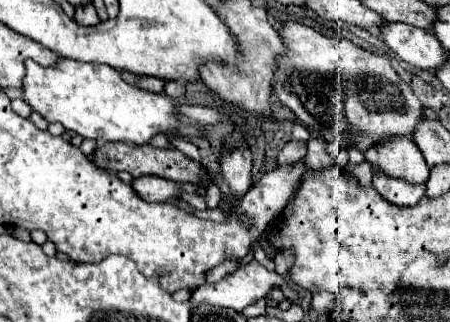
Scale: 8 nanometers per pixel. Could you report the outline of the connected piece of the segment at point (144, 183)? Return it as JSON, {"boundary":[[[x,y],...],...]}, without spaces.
{"boundary":[[[139,177],[131,181],[131,189],[135,189],[135,193],[149,203],[161,203],[161,201],[177,201],[179,193],[181,193],[181,185],[161,179],[161,177]]]}

